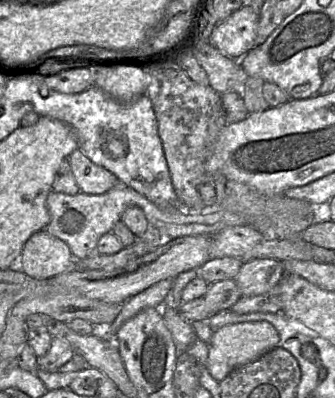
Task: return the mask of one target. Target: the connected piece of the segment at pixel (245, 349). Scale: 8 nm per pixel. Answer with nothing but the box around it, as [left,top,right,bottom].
[207,321,279,382]

